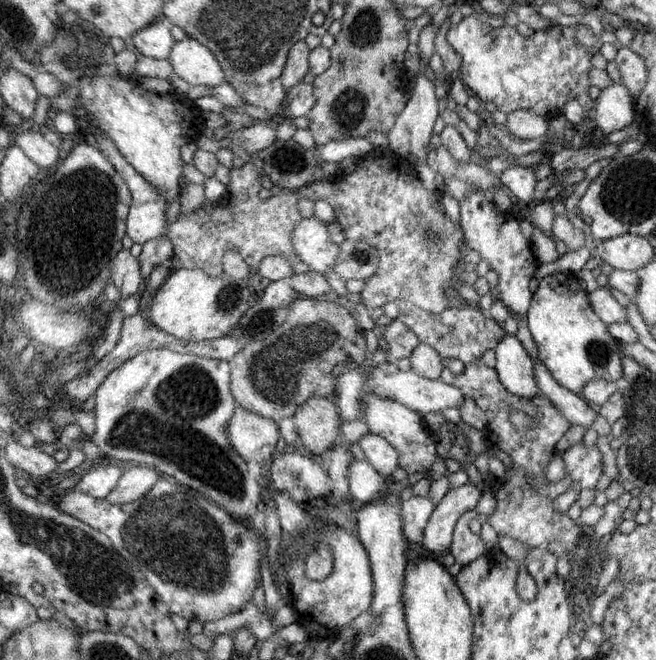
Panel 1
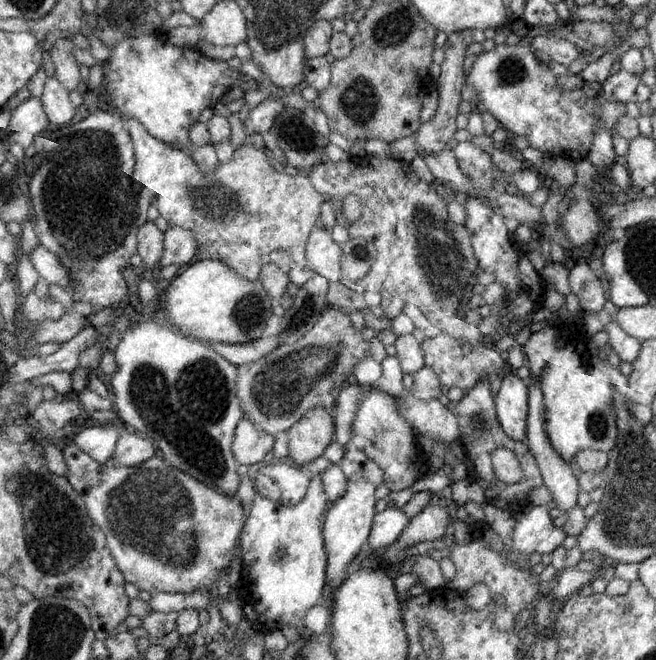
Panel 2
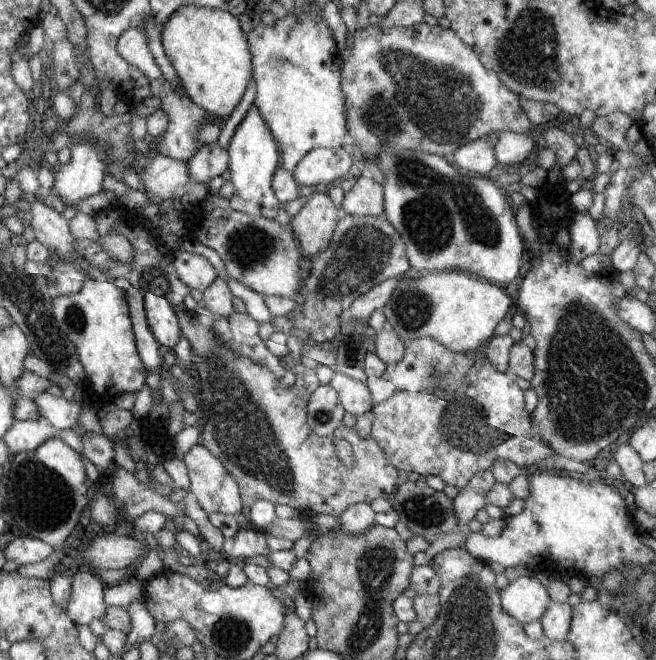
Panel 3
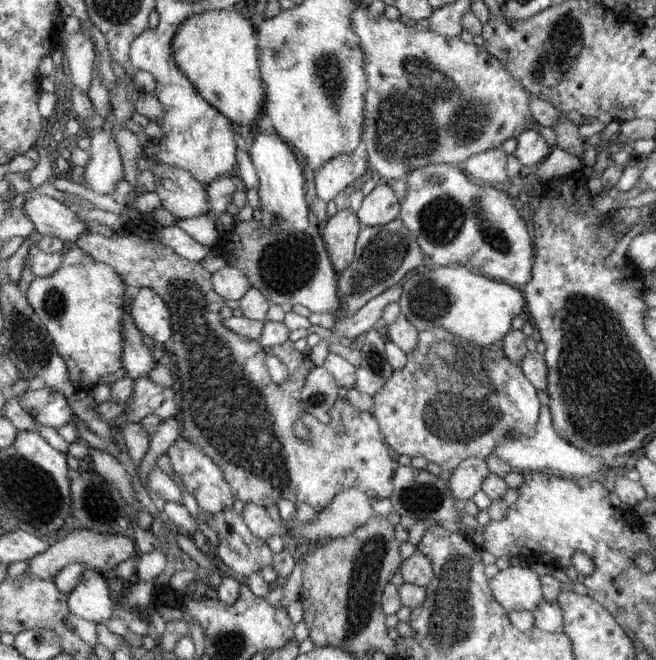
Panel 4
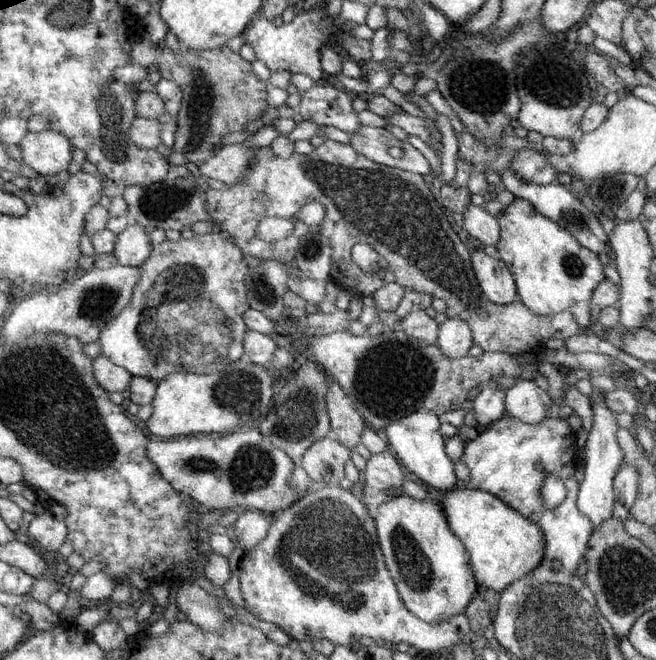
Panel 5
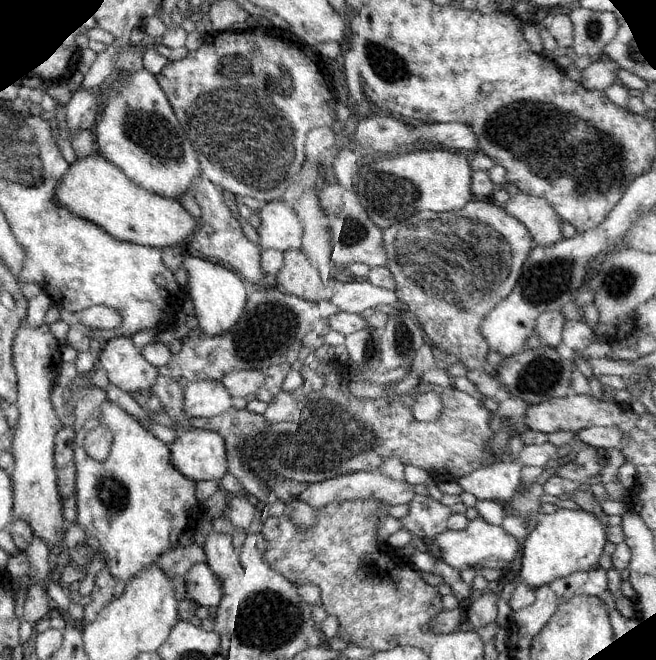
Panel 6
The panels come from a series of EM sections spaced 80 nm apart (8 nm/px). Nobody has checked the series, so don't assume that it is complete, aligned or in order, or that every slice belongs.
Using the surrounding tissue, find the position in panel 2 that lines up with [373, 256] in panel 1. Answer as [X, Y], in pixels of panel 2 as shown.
[372, 255]

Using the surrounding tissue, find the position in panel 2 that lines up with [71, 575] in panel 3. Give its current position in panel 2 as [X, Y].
[646, 175]

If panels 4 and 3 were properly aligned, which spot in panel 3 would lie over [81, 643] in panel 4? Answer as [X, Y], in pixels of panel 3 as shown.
[79, 648]

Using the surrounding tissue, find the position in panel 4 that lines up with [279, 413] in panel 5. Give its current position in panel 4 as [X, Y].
[404, 259]

